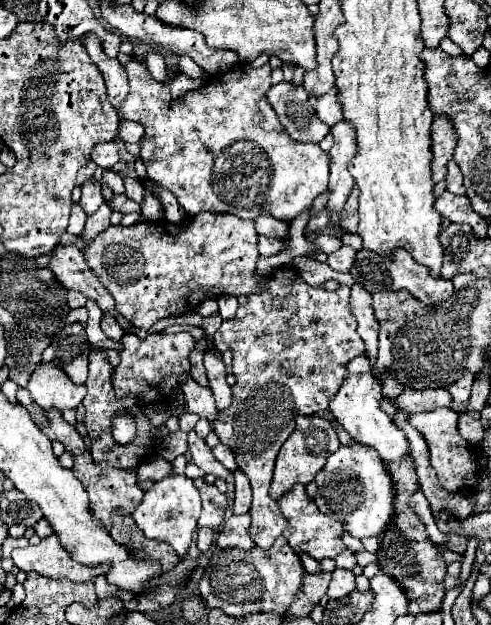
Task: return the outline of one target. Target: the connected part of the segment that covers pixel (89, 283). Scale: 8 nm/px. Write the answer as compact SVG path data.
M74 244L58 246L50 256L48 267L64 288L78 288L78 292L96 300L102 312L114 308L114 300L106 294L106 288L98 282L82 252Z

